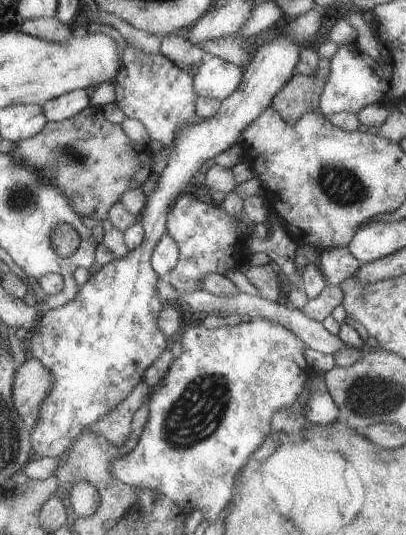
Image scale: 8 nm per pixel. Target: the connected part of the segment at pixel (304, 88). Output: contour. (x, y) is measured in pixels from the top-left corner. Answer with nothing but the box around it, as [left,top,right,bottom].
[272,57,329,126]

